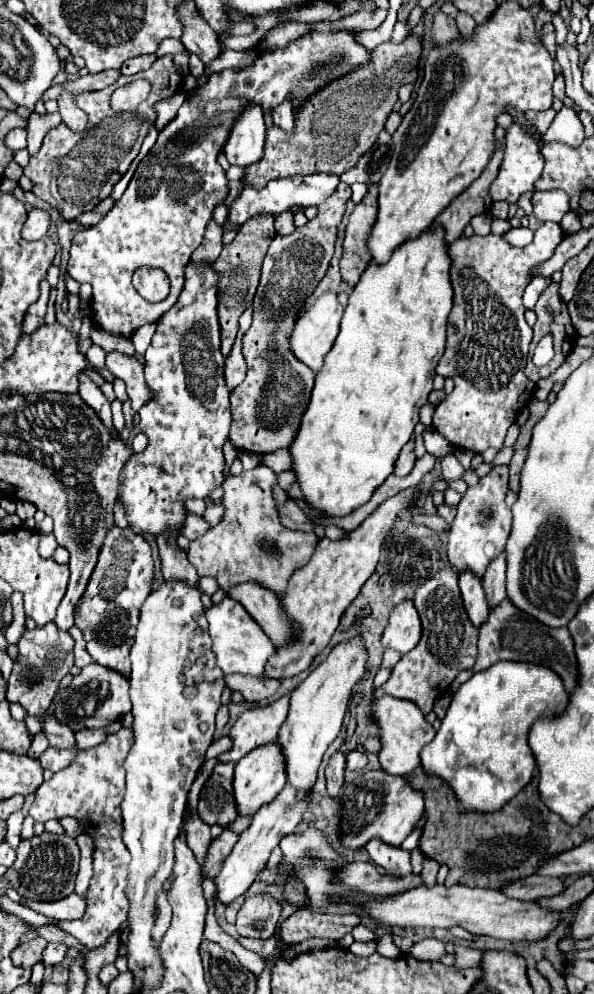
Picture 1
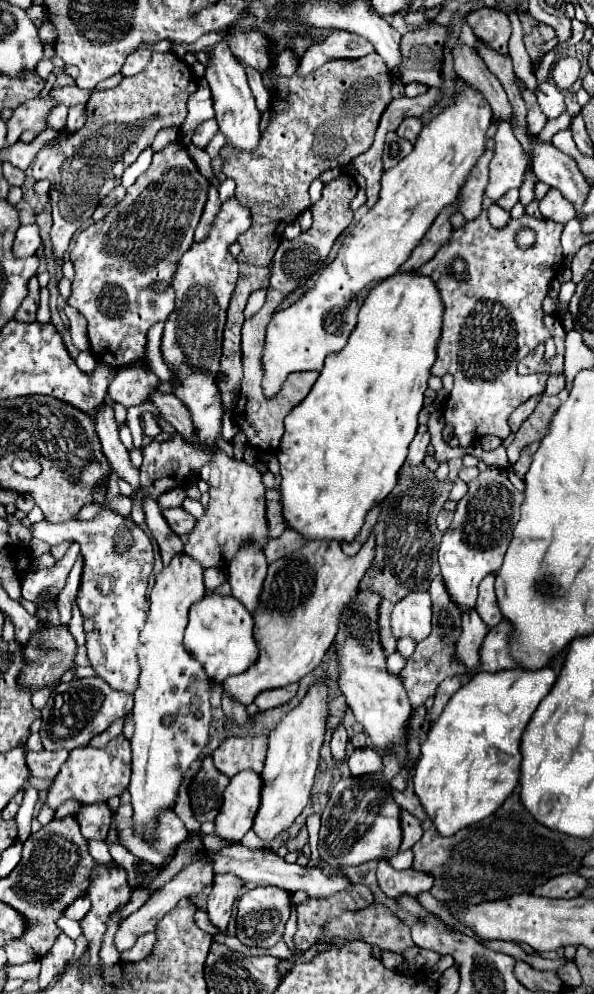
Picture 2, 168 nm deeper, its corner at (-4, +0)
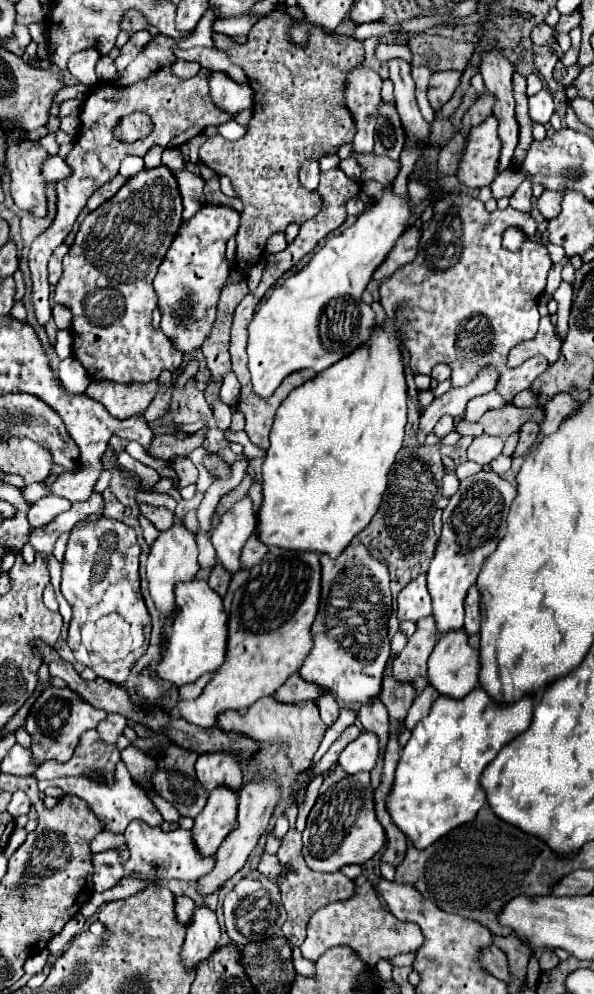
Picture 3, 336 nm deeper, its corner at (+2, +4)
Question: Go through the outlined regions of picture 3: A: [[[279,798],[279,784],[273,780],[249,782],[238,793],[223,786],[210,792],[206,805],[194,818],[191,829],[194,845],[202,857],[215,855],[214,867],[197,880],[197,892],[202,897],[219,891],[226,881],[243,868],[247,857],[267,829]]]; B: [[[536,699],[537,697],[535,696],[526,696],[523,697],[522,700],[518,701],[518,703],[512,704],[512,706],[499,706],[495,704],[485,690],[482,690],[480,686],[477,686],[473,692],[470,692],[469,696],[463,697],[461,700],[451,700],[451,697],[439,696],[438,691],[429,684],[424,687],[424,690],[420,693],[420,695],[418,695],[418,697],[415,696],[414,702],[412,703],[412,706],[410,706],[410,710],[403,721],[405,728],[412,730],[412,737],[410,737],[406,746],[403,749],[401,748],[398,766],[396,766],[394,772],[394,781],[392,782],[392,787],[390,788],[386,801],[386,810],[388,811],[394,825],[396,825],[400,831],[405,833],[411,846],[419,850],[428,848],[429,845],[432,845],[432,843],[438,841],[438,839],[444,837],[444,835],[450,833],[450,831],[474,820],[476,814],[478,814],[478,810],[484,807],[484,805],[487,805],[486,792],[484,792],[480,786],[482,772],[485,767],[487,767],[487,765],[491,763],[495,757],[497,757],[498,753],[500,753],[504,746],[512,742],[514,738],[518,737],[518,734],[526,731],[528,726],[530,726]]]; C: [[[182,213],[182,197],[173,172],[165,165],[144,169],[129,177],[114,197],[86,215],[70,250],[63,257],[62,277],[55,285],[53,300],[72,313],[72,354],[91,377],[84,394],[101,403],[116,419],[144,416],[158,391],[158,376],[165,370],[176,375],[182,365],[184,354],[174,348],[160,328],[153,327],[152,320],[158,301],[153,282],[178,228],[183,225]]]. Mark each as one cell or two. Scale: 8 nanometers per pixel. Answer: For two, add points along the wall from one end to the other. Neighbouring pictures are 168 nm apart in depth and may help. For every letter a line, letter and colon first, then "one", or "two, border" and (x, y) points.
A: two, border (238, 793), (236, 824), (220, 842), (215, 854)
B: two, border (439, 696), (433, 701), (427, 714), (411, 729)
C: two, border (91, 380), (108, 379), (120, 383), (146, 383), (156, 380)

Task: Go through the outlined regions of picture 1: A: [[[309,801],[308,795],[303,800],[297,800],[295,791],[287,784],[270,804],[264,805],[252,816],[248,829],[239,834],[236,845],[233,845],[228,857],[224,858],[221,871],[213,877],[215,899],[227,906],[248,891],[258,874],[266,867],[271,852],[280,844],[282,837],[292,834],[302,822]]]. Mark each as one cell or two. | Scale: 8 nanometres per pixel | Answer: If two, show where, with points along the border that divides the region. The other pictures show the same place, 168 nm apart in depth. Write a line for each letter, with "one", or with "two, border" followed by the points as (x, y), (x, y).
A: one

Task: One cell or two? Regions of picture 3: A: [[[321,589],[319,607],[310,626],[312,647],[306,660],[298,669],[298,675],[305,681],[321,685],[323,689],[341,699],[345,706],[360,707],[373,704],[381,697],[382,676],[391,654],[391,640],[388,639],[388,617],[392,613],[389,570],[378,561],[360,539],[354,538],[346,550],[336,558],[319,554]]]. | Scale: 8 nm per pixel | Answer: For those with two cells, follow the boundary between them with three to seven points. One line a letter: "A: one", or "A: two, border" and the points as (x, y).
A: one

